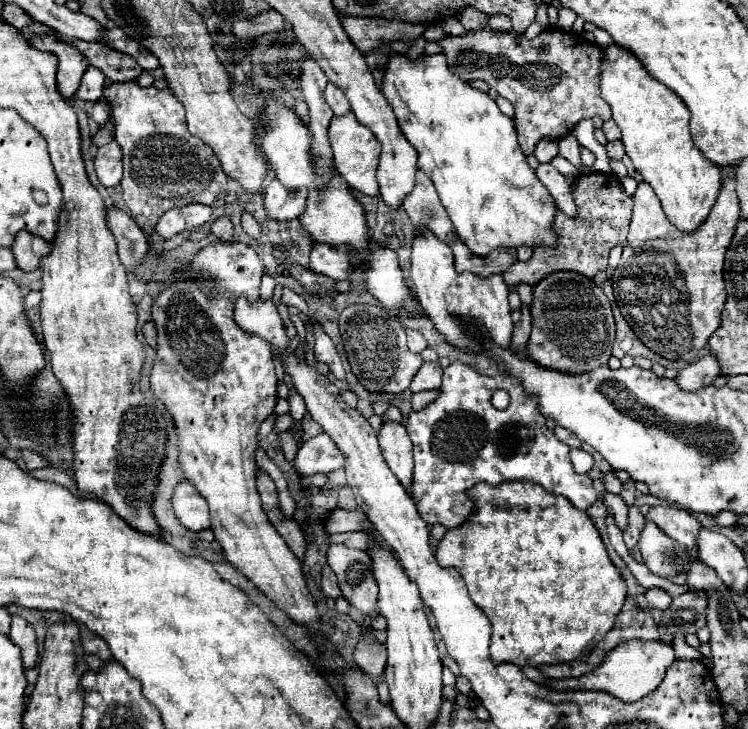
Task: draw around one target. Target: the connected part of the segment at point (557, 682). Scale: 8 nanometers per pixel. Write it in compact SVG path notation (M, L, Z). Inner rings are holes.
M630 639L618 643L606 657L604 661L590 673L576 677L576 679L554 679L550 685L554 689L562 691L576 691L576 689L596 689L596 691L606 691L626 703L638 701L646 693L654 691L654 687L660 685L662 677L666 675L666 669L676 661L674 657L674 647L672 643L664 641L644 641L644 639Z

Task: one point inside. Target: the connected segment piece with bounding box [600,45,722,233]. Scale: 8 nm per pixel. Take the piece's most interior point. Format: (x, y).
(654, 122)

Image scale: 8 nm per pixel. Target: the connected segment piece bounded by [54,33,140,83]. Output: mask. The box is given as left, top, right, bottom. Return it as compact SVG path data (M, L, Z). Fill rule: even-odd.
M54 33L54 37L62 43L72 43L74 49L78 49L90 65L98 67L110 81L116 83L126 83L126 81L136 81L138 79L138 69L136 69L136 61L130 55L118 53L114 49L108 49L102 43L92 43L92 41L82 41L76 37L66 37L66 35L58 35Z

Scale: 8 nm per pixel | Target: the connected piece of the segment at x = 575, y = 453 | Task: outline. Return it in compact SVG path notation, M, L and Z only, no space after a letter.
M572 449L570 451L570 457L572 457L572 463L574 463L574 469L578 473L588 473L590 467L594 465L594 459L590 453L586 453L584 449Z

